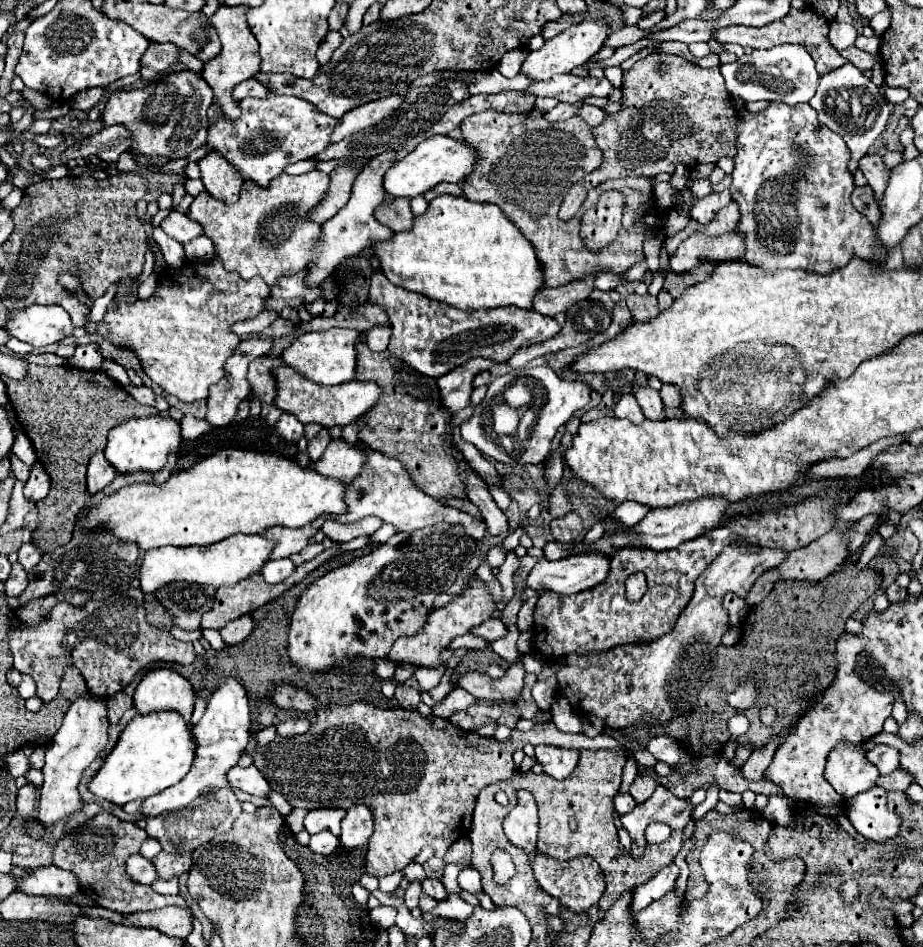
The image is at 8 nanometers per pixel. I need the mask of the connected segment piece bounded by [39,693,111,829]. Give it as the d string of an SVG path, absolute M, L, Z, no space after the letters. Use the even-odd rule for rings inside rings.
M91 693L81 695L67 709L63 725L55 733L45 755L45 767L43 767L45 779L41 785L41 799L39 799L39 823L45 829L55 827L61 819L67 819L73 813L83 809L85 803L79 795L79 783L81 783L85 769L107 747L109 727L111 723L107 715L107 701L101 697L95 697Z

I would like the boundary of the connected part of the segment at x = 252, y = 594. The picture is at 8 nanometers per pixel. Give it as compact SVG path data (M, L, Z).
M333 543L333 547L325 549L325 551L323 551L321 555L317 555L313 561L307 561L307 563L303 563L303 565L295 567L295 569L293 569L293 573L291 573L291 575L289 575L283 583L277 583L277 585L269 585L269 583L265 583L265 579L261 577L261 573L255 573L255 577L249 577L249 579L245 579L245 581L239 581L237 585L231 585L231 587L219 587L219 589L217 589L217 595L215 595L215 605L213 605L213 609L211 609L211 611L207 611L207 613L203 615L203 619L201 619L201 627L223 629L227 621L237 619L237 617L247 615L247 613L253 613L253 611L255 611L255 609L259 609L261 605L269 603L271 599L279 597L281 593L285 593L287 589L291 589L293 585L297 585L301 579L305 579L305 575L309 575L311 571L315 571L315 569L317 569L319 565L323 565L327 559L335 557L335 555L337 555L337 551L339 551L339 547L337 547L337 543Z

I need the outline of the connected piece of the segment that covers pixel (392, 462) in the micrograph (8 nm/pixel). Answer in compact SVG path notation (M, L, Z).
M367 449L367 453L369 453L367 463L363 465L361 473L355 477L355 481L349 485L345 493L345 503L349 505L349 511L345 515L339 515L337 521L355 523L367 515L375 515L385 523L395 525L397 531L405 531L405 533L423 529L427 525L451 523L451 525L461 525L467 531L467 535L473 539L481 539L483 535L487 535L487 525L483 519L473 517L457 507L443 505L433 497L429 497L425 491L417 489L417 485L413 485L413 477L409 477L409 471L401 465L401 461L393 457L385 457L383 453L377 453L373 449Z

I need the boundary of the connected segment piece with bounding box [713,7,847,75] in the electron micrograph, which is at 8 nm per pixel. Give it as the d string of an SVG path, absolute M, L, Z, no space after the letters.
M805 7L803 11L791 9L783 19L773 21L773 23L763 25L763 27L745 27L745 25L723 27L723 29L715 31L713 37L719 43L739 43L745 49L773 49L773 47L785 45L785 43L801 43L811 53L811 57L815 59L817 73L825 75L825 73L831 73L833 69L839 69L841 65L847 63L847 59L843 59L841 53L829 43L827 33L829 33L829 21L823 19L821 15L817 15L811 7Z

